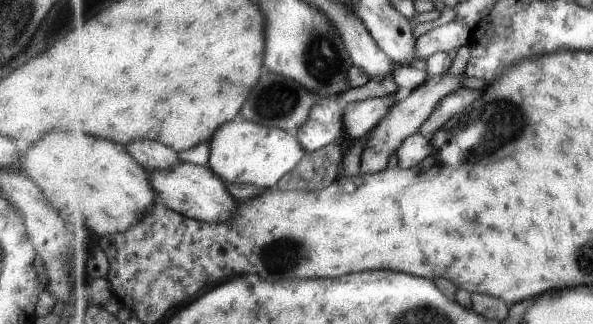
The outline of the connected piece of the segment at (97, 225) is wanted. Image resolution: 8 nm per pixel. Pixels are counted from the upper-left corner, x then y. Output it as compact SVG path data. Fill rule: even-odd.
M58 130L43 132L36 142L24 150L19 160L19 170L31 178L62 220L84 222L96 239L128 230L135 222L141 221L145 212L156 203L157 194L150 172L126 150L126 146L90 134L66 134Z

